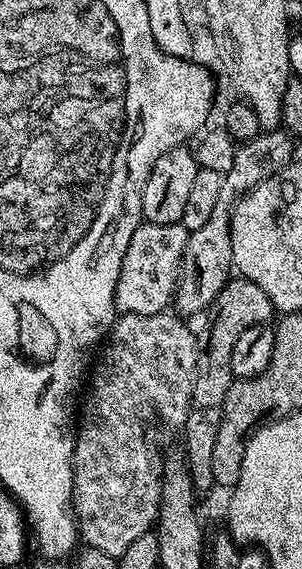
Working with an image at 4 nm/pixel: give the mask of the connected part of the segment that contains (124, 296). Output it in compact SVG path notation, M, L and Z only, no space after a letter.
M143 223L136 227L122 260L114 292L114 308L119 314L156 315L171 308L180 280L182 256L186 250L186 228L177 225Z

